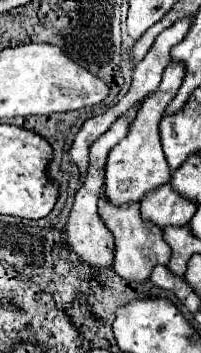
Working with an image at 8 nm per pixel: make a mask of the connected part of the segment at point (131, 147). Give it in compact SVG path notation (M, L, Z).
M171 62L163 72L163 80L161 80L159 88L141 102L135 122L131 122L127 136L109 152L109 158L105 164L105 198L111 204L123 206L123 204L141 202L143 196L147 196L149 192L157 190L159 186L163 186L171 180L171 170L167 166L165 154L161 150L159 122L161 122L165 106L175 98L181 80L183 80L183 66Z

